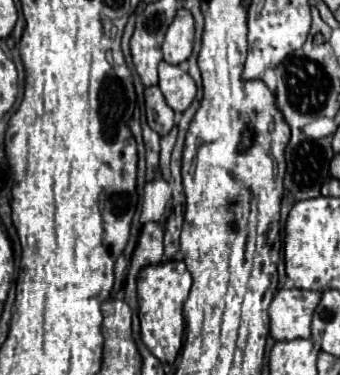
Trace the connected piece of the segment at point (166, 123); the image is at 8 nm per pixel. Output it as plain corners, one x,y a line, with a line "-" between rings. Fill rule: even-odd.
158,87
146,89
146,119
158,135
168,135
174,127
174,111
166,105
164,95

